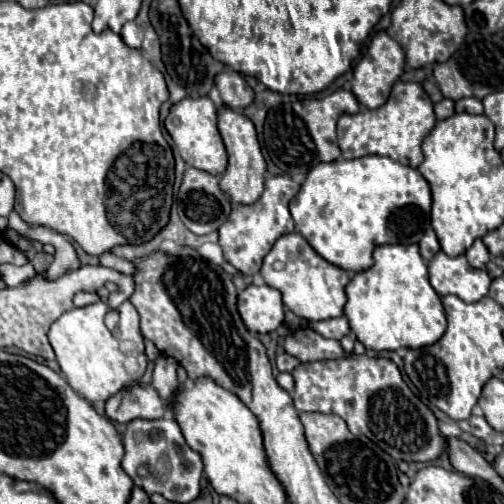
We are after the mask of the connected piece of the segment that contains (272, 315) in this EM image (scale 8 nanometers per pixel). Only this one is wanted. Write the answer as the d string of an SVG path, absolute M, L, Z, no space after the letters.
M250 284L238 294L238 312L248 330L272 332L284 322L282 294L268 284Z

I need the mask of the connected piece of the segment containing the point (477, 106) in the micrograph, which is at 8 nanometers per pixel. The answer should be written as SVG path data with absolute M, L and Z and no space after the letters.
M462 98L456 102L456 112L468 112L468 114L482 114L484 106L478 98Z

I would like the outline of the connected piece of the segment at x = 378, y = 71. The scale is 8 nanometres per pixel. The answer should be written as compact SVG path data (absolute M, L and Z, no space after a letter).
M378 32L374 40L368 46L368 54L356 64L354 76L352 76L352 92L358 98L358 102L370 110L380 108L392 90L392 84L400 78L404 72L404 52L396 40L392 40L386 32Z

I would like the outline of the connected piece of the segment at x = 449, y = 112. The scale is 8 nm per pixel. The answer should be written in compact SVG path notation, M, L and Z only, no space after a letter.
M444 98L442 102L434 104L434 112L436 112L436 118L438 118L438 120L444 120L444 118L454 116L454 100Z

